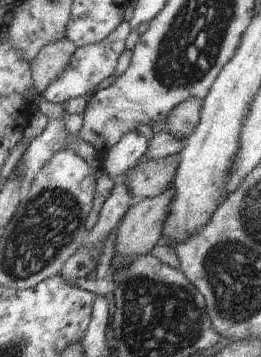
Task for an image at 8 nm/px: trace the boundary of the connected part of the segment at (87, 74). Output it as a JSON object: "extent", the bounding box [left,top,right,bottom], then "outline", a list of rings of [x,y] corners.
{"extent":[41,21,131,108],"outline":[[[123,21],[102,41],[76,48],[64,71],[56,79],[53,79],[45,87],[43,93],[41,93],[46,101],[50,101],[50,103],[61,103],[62,107],[65,108],[68,101],[74,99],[74,97],[83,96],[86,100],[90,99],[97,91],[95,87],[98,87],[98,84],[102,83],[103,79],[110,77],[110,75],[115,75],[116,64],[118,63],[118,59],[120,59],[120,54],[125,49],[125,41],[131,31],[129,22]]]}

